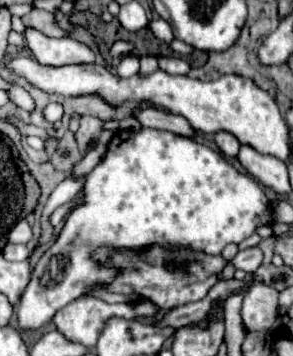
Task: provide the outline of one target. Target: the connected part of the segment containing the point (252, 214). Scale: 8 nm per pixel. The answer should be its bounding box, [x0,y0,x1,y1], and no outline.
[18,129,274,329]

